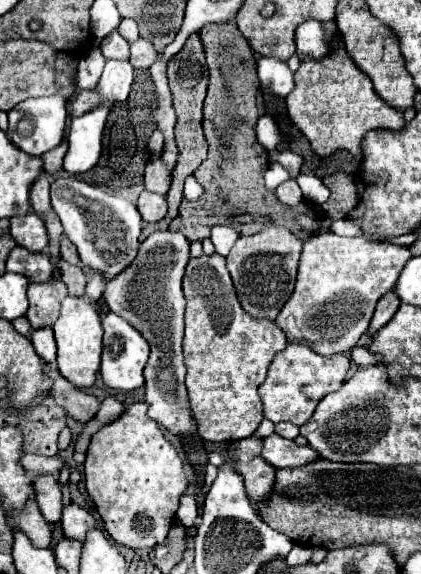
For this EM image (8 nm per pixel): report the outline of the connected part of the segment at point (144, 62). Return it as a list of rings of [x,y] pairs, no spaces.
[[[139,38],[131,44],[129,62],[133,64],[133,68],[149,68],[155,62],[155,58],[157,58],[157,52],[149,40]]]

